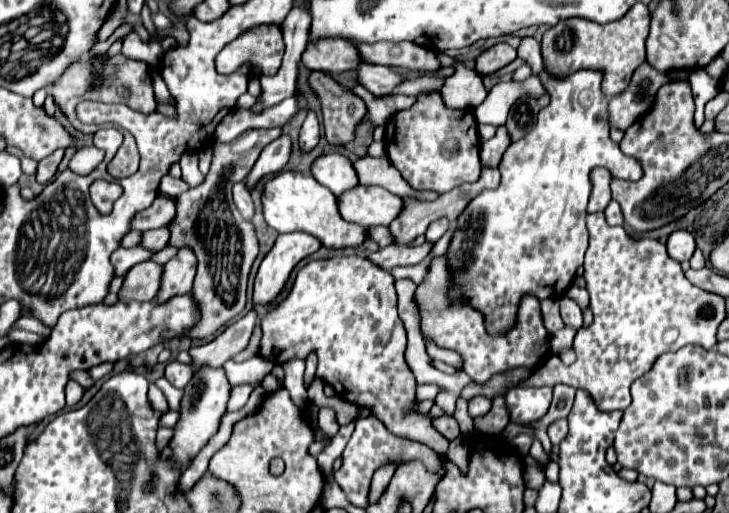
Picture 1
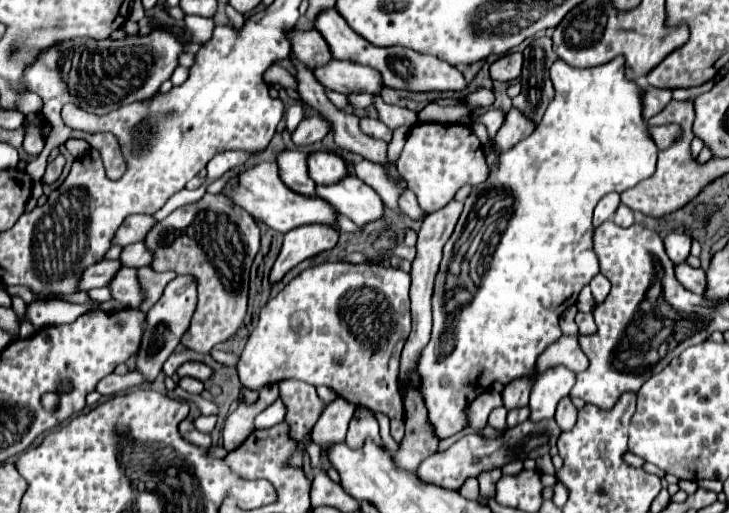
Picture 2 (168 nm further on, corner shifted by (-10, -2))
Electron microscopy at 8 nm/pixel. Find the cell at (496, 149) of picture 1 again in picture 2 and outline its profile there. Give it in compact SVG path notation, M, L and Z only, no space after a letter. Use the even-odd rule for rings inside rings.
M510 107L510 111L504 117L502 127L498 129L496 135L496 143L500 147L500 151L510 149L514 143L518 143L520 139L528 137L534 131L534 121L528 119L524 113L520 113L516 107Z

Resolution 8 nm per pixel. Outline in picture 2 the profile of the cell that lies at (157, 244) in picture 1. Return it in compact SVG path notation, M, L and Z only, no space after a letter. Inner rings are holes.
M134 243L130 247L124 247L120 253L120 265L122 267L144 267L150 263L150 251L146 251L146 247L142 247L140 243Z

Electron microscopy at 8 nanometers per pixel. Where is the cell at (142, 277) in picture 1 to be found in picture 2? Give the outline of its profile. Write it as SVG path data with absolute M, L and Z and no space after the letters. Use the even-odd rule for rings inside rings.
M132 267L118 269L114 279L110 281L110 293L112 293L112 299L120 301L124 307L140 305L144 295L142 295L140 283L136 279L136 269L132 269Z

